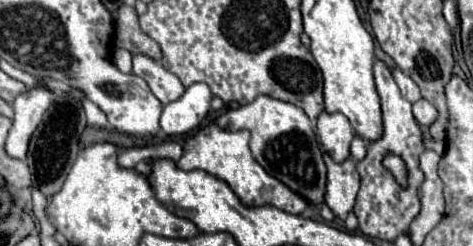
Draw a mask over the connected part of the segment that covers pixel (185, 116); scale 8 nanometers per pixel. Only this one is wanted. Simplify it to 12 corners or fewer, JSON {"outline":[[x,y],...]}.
{"outline":[[192,83],[164,105],[160,129],[184,135],[210,111],[210,87]]}

